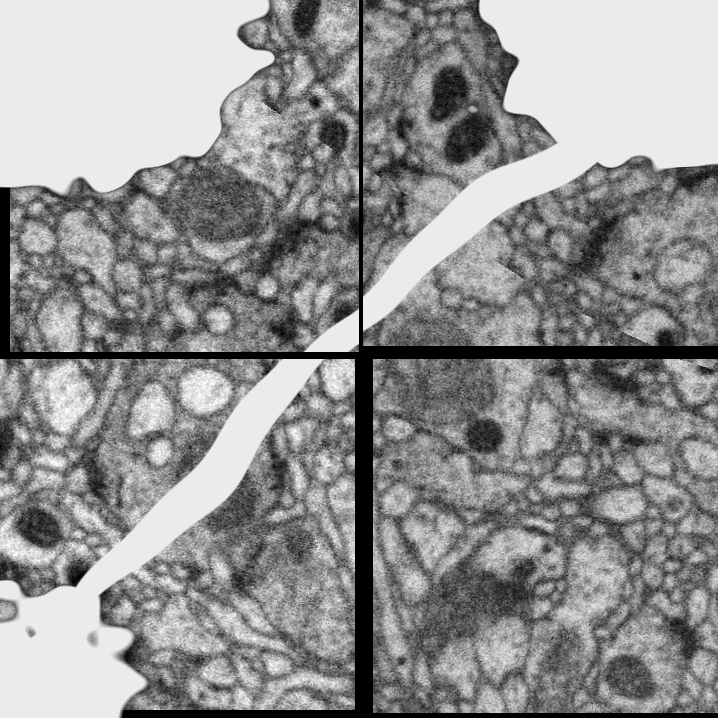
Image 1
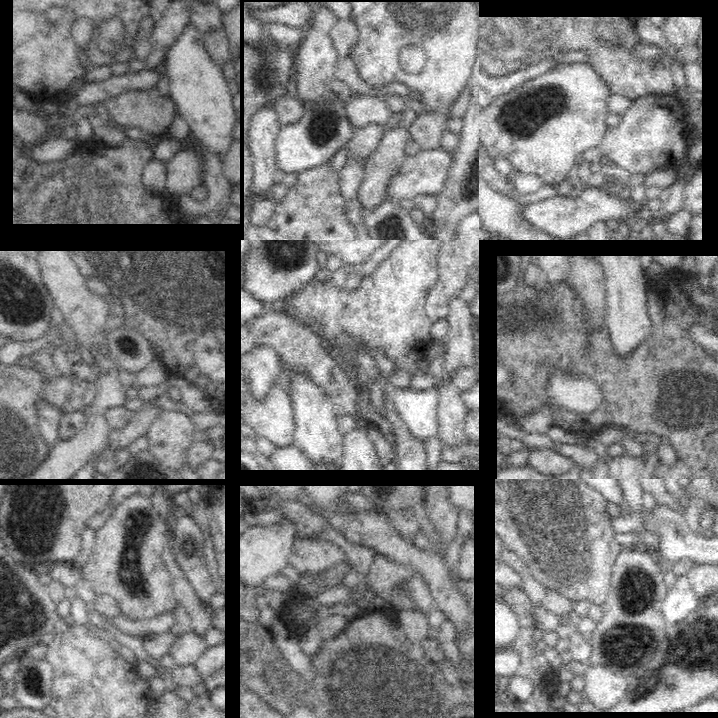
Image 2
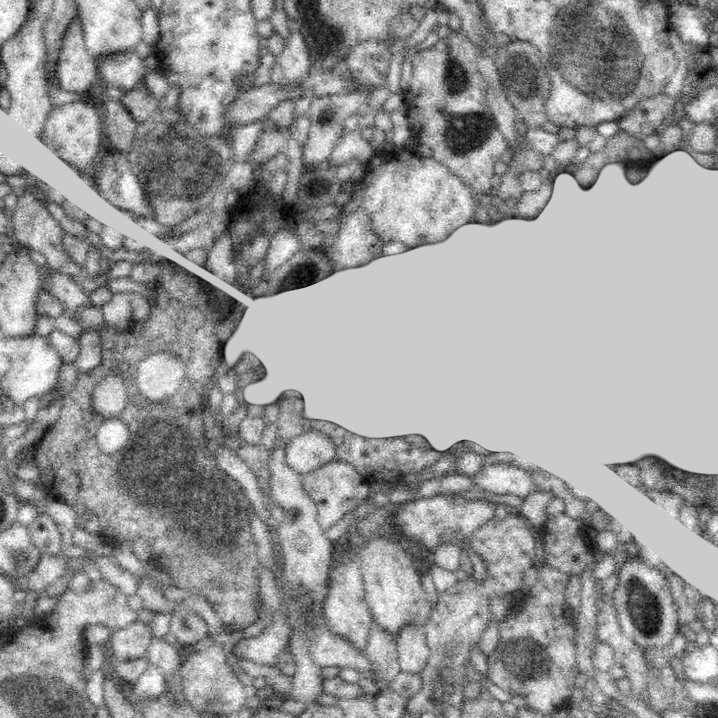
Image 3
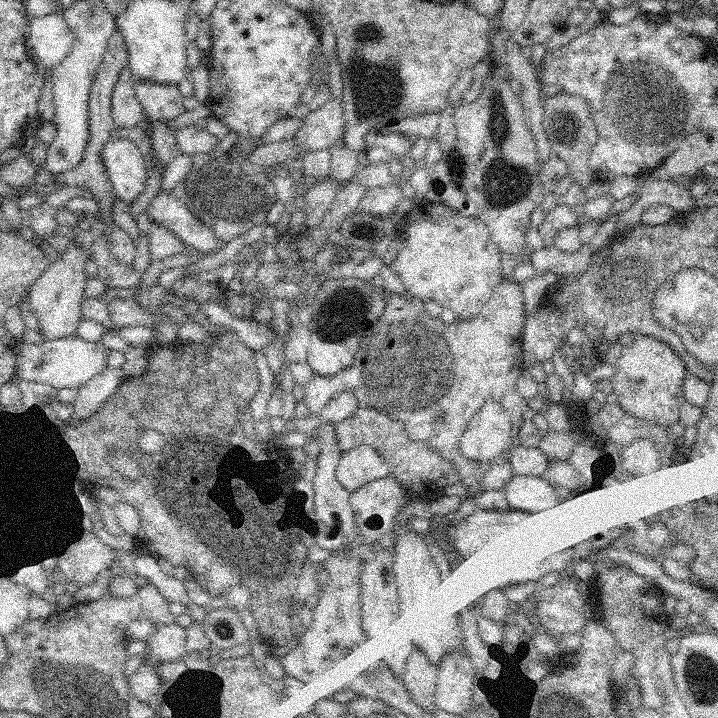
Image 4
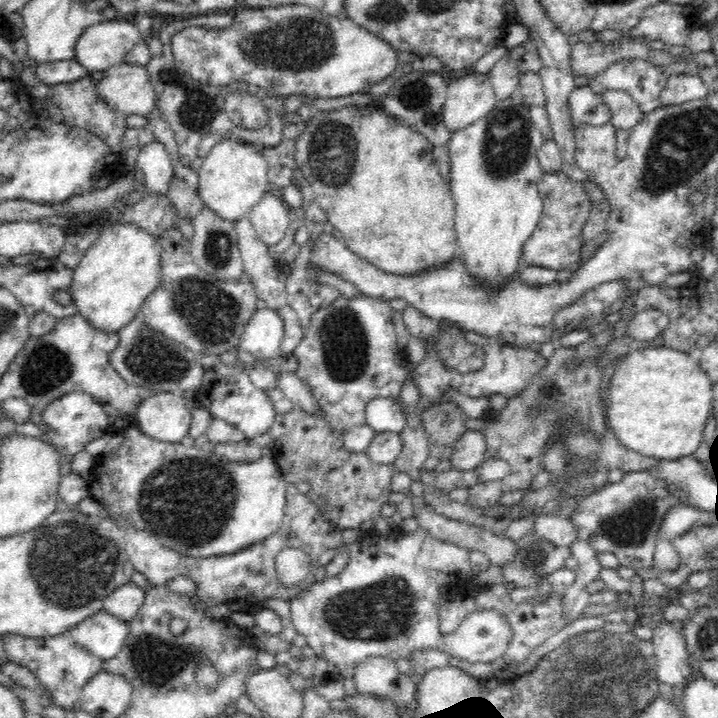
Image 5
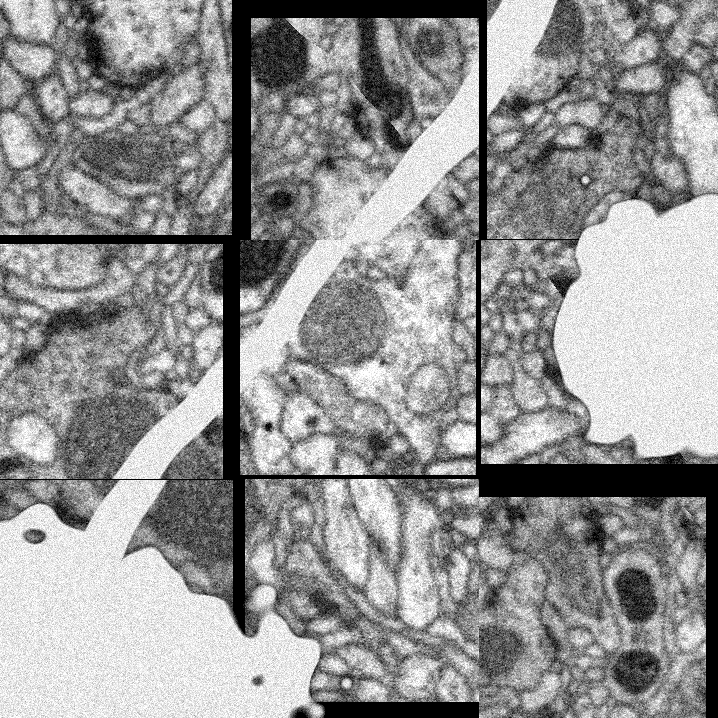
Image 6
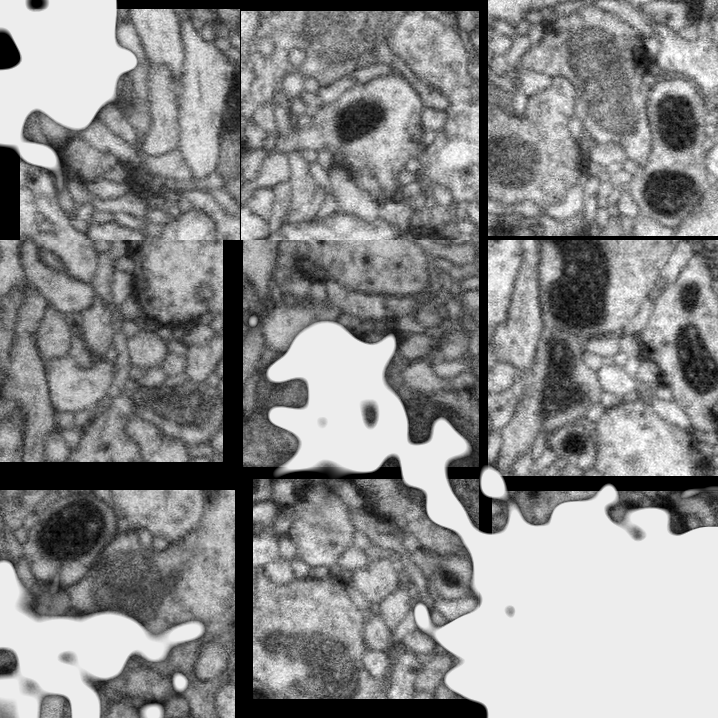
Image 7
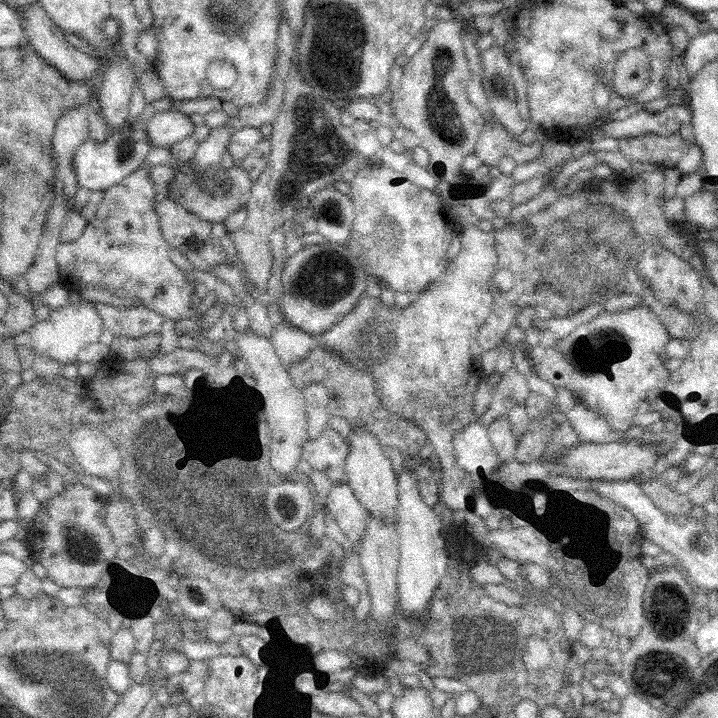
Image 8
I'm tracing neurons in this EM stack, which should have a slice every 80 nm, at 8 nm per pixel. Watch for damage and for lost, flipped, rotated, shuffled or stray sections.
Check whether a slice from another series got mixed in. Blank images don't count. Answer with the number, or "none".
5

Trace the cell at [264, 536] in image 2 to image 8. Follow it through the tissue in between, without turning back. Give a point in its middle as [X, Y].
[61, 338]

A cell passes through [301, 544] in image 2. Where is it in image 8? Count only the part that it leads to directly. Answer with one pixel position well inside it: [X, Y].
[131, 323]

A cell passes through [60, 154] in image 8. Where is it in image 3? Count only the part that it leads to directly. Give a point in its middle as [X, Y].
[76, 70]

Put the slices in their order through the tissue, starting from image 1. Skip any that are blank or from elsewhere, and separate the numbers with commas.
1, 3, 4, 6, 7, 8, 2

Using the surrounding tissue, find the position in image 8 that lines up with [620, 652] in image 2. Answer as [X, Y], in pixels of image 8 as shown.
[653, 679]

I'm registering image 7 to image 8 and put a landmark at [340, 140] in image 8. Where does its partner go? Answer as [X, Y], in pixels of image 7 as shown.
[589, 376]

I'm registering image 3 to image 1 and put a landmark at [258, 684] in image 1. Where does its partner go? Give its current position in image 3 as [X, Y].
[168, 650]

